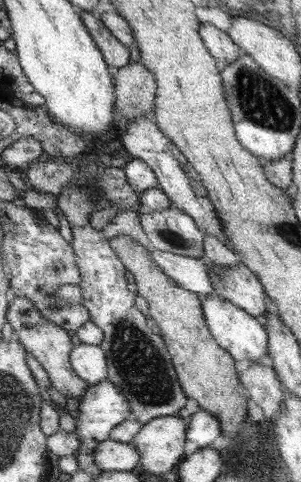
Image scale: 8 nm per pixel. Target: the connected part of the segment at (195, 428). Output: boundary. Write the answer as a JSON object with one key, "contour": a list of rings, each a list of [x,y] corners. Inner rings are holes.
{"contour":[[[199,408],[188,418],[187,435],[188,441],[198,447],[209,447],[215,443],[215,439],[223,434],[221,422],[206,409]]]}

